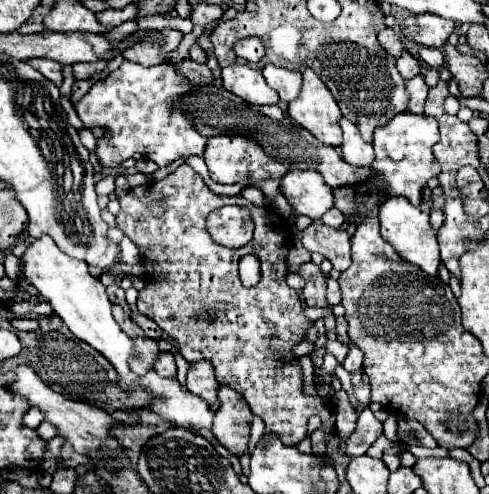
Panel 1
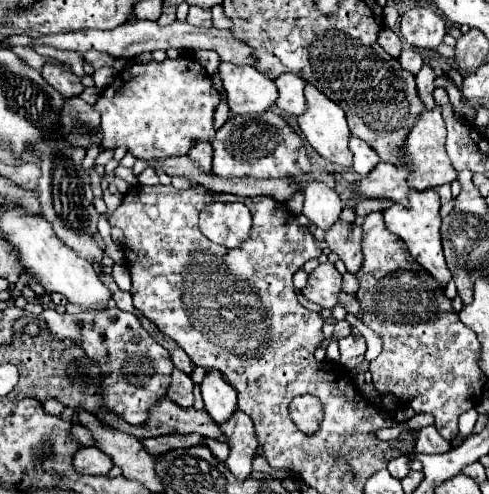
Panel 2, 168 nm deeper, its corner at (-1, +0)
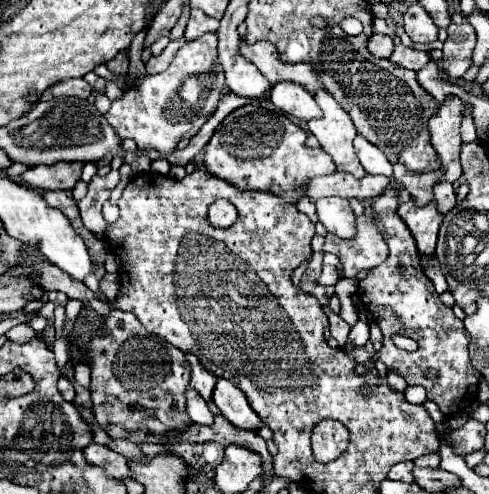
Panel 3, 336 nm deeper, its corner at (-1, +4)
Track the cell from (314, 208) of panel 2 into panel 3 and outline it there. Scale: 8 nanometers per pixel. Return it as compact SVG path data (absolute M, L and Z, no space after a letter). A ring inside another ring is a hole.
M319 198L317 200L319 222L339 238L353 238L355 214L345 198Z

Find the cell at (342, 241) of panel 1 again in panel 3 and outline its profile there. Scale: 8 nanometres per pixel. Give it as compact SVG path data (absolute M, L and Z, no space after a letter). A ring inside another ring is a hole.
M371 216L357 218L357 238L353 240L341 240L333 234L327 234L321 252L339 256L347 278L355 278L357 272L365 268L379 266L389 256L387 242Z

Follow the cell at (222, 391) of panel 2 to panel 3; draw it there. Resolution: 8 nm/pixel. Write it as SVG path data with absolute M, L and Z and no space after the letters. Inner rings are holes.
M219 378L217 380L217 388L213 392L213 402L217 404L217 408L223 412L223 416L237 428L243 430L259 430L263 428L261 418L253 412L253 408L249 406L245 394L229 380Z

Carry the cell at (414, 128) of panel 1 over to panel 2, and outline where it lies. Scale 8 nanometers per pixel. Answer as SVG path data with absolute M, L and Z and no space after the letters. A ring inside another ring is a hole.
M435 106L433 110L423 110L415 122L415 126L411 128L411 132L407 134L403 146L399 148L399 158L403 162L403 166L407 166L409 176L409 188L413 190L427 190L427 188L435 188L439 184L449 184L457 178L447 152L445 152L445 122L441 118L441 108Z

